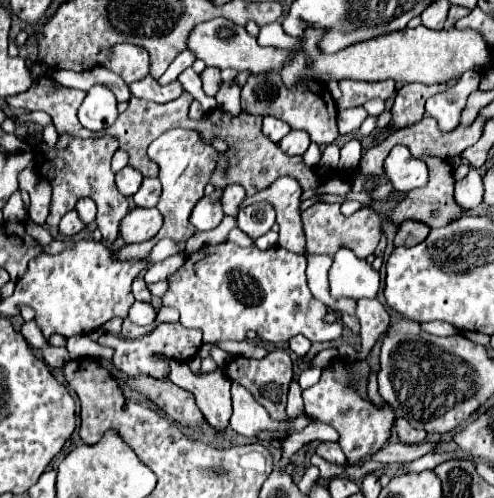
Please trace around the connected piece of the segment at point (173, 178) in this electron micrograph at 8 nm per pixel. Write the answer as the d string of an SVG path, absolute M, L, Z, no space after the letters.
M170 130L166 134L162 134L160 138L156 138L150 148L148 148L148 156L158 164L160 172L158 172L158 180L162 182L162 196L158 202L158 210L164 216L164 226L160 228L160 232L140 244L124 244L120 250L116 250L116 258L120 260L142 260L150 254L152 246L160 240L160 238L172 238L178 242L188 240L196 228L190 226L190 212L196 206L196 202L204 196L204 186L210 182L210 176L216 168L216 160L218 160L218 152L206 144L198 132L194 130Z

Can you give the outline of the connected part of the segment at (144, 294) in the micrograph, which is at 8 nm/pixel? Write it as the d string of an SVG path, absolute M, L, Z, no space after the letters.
M140 274L136 280L134 280L134 284L132 284L132 292L134 292L136 300L142 300L142 302L150 302L150 298L152 298L150 290L146 288L146 282L144 282L142 274Z

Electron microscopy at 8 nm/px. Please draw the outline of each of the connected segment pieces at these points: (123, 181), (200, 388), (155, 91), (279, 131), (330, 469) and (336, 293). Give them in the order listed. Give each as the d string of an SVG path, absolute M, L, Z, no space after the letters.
M126 166L122 172L116 174L116 186L124 196L134 196L140 190L142 180L144 176L138 170L134 170L132 166Z
M170 362L170 380L196 396L196 404L212 428L216 430L228 428L228 420L232 416L230 402L232 382L226 378L226 374L222 374L222 368L196 376L184 362Z
M146 76L144 80L138 80L138 82L130 84L130 90L136 98L154 100L154 102L170 102L170 100L178 98L184 92L184 88L178 80L170 82L166 86L160 86L152 76Z
M266 116L266 118L264 118L264 134L266 134L272 142L280 142L280 138L284 138L290 130L292 130L292 128L290 128L286 122L282 122L282 120L274 118L274 116Z
M314 453L310 459L311 465L318 466L318 470L320 470L320 478L322 480L330 480L330 478L338 478L338 476L342 476L344 472L346 472L346 468L348 466L352 466L352 464L330 464L330 462L326 462L324 458L320 458L318 454Z
M342 246L334 254L330 268L330 292L334 298L376 298L380 274L366 260L358 258L350 248Z

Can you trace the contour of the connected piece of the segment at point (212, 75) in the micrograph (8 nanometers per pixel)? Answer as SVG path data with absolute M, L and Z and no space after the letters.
M206 68L202 72L202 90L206 96L216 96L218 90L220 90L220 84L222 84L222 78L220 78L220 70L218 68Z

